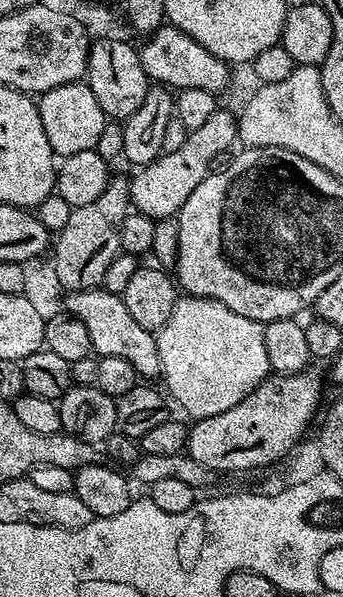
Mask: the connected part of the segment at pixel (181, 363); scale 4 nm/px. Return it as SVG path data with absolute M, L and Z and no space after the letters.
M180 296L170 320L156 334L166 392L194 420L231 409L270 374L264 332L261 323L235 313L217 299Z

